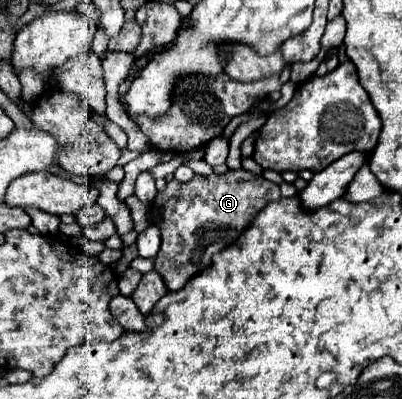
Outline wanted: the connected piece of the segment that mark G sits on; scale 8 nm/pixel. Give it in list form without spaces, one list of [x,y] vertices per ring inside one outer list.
[[[244,169],[208,177],[194,175],[188,183],[180,183],[176,179],[168,181],[164,191],[158,191],[150,207],[150,219],[162,235],[160,251],[154,257],[154,269],[162,275],[168,291],[178,291],[190,277],[204,271],[210,265],[212,253],[234,243],[240,231],[248,227],[250,219],[266,207],[266,203],[276,199],[280,199],[276,183]]]

